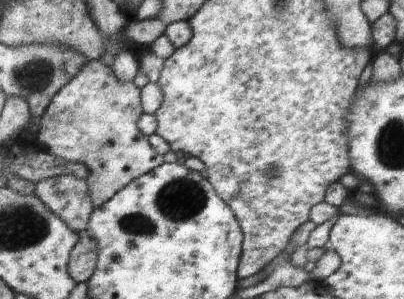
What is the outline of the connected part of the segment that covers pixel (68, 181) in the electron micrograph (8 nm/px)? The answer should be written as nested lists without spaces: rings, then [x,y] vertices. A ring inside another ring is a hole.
[[[56,176],[39,181],[34,194],[76,235],[86,232],[94,208],[86,180],[74,176]]]

